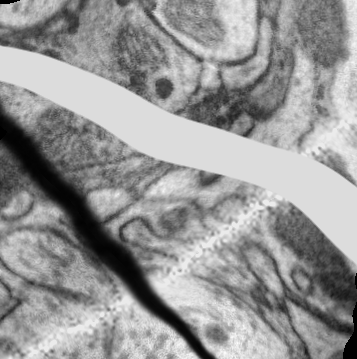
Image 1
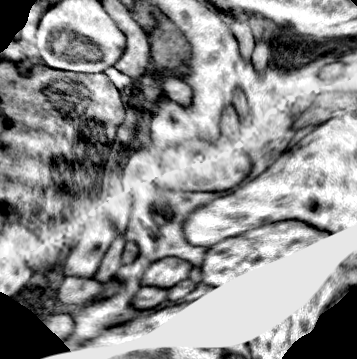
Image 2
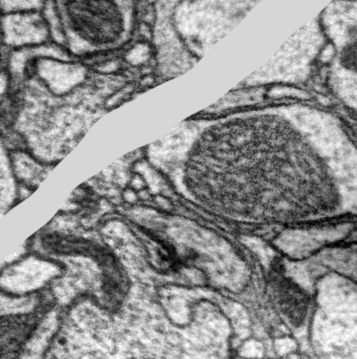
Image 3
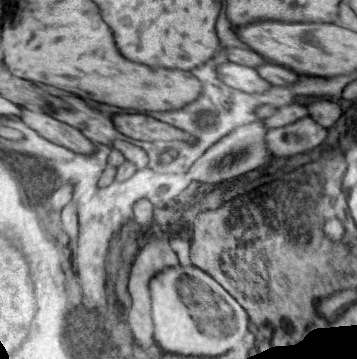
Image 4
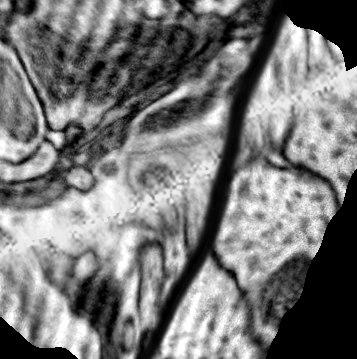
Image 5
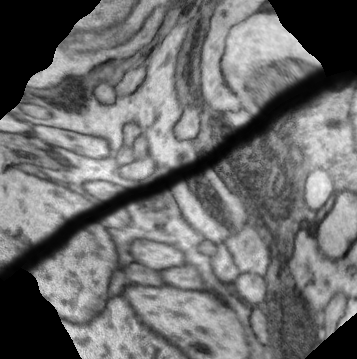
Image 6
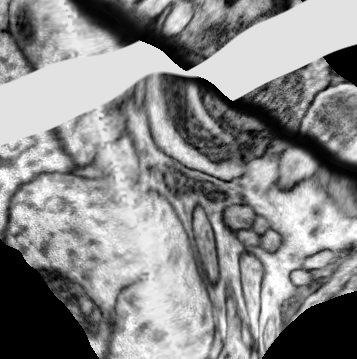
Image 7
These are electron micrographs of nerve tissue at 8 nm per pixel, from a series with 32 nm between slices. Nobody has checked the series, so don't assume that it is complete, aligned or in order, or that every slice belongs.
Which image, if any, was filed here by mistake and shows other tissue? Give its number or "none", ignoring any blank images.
3

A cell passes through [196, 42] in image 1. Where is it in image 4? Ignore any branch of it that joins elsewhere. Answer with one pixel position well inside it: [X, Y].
[194, 312]

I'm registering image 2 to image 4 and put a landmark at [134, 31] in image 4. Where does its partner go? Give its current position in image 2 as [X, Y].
[293, 240]

